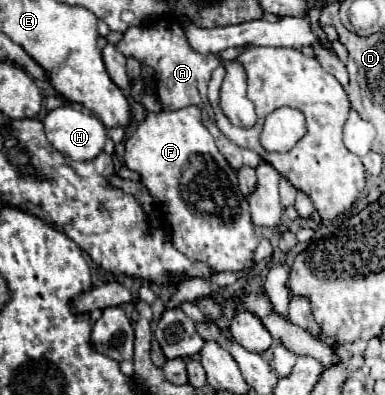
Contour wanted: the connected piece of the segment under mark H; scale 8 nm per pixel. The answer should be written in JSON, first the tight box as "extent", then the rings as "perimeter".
{"extent":[43,106,107,160],"perimeter":[[[69,106],[47,112],[43,124],[53,148],[71,160],[93,160],[107,140],[107,130],[99,118]]]}

